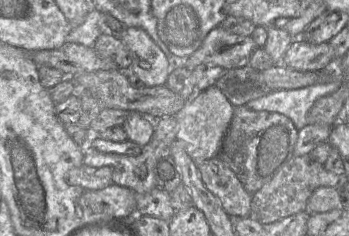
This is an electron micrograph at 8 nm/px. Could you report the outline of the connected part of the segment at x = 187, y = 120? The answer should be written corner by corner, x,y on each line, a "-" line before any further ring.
215,85
196,92
174,116
177,120
176,139
182,141
190,158
202,161
217,156
223,137
233,117
234,106

